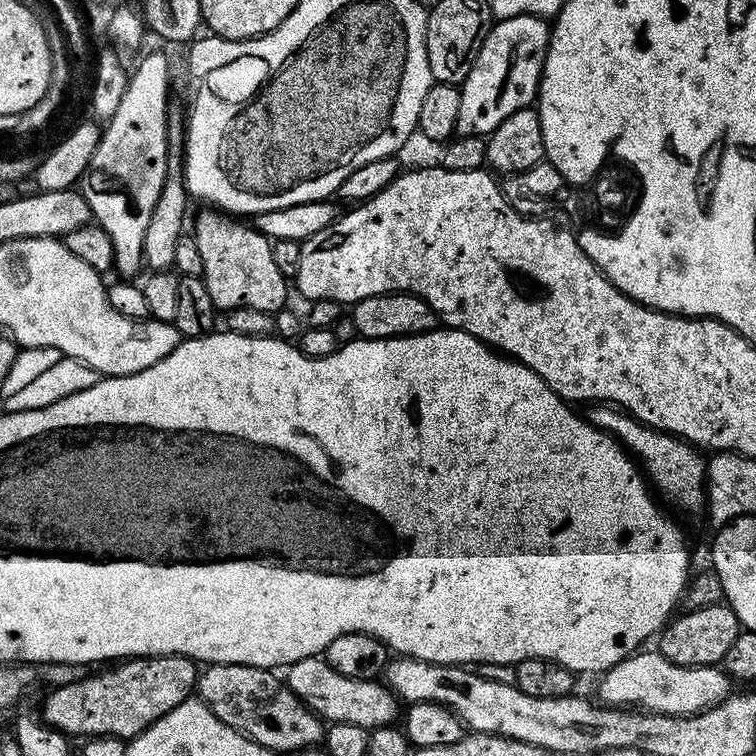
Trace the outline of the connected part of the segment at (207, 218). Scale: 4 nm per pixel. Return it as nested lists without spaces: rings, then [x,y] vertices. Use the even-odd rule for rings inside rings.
[[[204,210],[196,220],[194,235],[199,252],[202,253],[202,270],[206,290],[210,290],[210,298],[214,298],[214,306],[218,310],[231,310],[233,308],[249,308],[263,312],[279,313],[278,310],[288,300],[289,281],[278,270],[272,253],[272,240],[264,236],[251,223],[239,224],[239,219],[228,214],[221,214],[216,210]]]

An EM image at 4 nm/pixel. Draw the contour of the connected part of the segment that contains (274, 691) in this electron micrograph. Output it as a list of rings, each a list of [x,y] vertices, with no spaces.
[[[209,664],[198,676],[198,698],[226,726],[244,736],[249,736],[263,748],[269,748],[272,753],[292,752],[299,754],[303,748],[317,747],[323,741],[326,731],[325,721],[315,712],[310,711],[300,699],[288,688],[283,679],[276,677],[275,671],[266,668],[255,668],[245,664]]]

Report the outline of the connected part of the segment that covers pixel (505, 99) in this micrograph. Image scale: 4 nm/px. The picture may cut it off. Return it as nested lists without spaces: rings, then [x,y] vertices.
[[[515,15],[493,23],[470,74],[460,85],[457,135],[491,135],[515,110],[537,99],[550,40],[551,27],[541,16]]]

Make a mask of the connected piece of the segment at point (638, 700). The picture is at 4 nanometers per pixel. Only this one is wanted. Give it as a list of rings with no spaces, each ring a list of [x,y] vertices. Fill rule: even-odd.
[[[658,650],[644,651],[633,652],[599,677],[599,699],[605,705],[625,710],[661,712],[667,716],[693,716],[722,703],[733,691],[733,681],[723,667],[687,668],[670,662]]]

